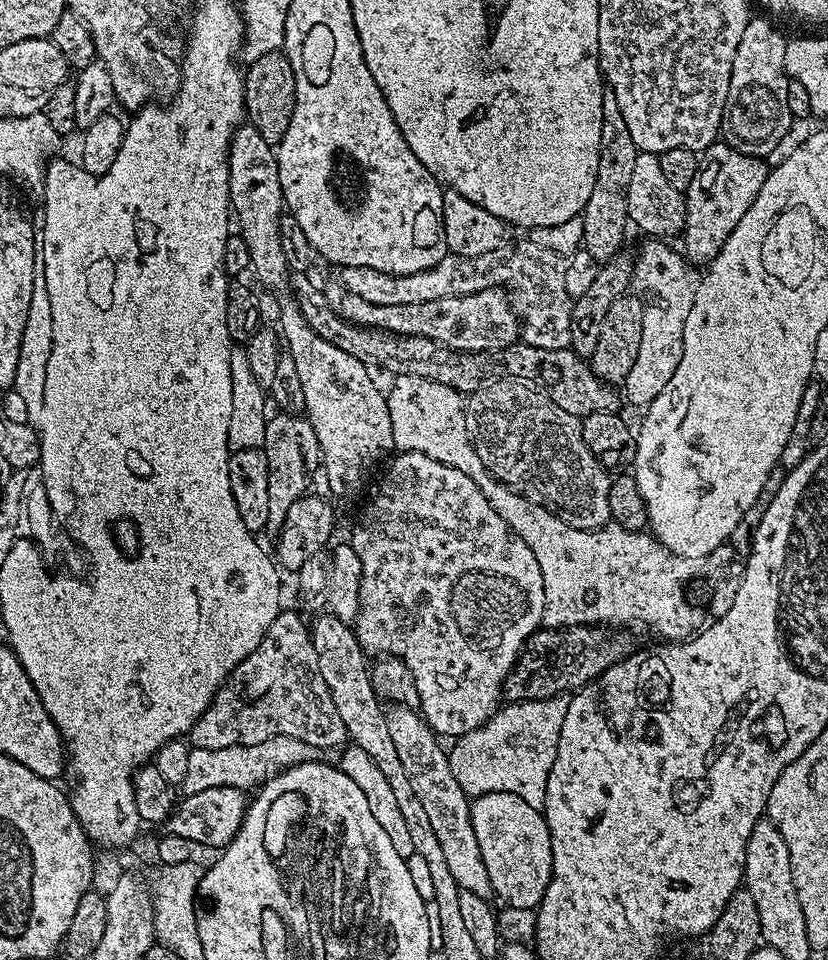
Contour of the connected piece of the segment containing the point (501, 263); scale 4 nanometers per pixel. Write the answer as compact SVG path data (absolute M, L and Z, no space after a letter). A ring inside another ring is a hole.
M531 240L525 242L507 241L497 250L490 250L490 254L477 256L443 256L440 263L424 272L409 276L391 276L378 270L370 270L366 266L346 266L340 268L338 282L350 294L362 298L365 302L374 302L374 306L410 306L410 302L434 302L434 298L447 296L469 296L487 288L507 289L510 293L513 311L519 318L523 343L538 346L539 349L556 350L569 348L571 344L571 312L573 300L566 290L567 261L556 251L538 246Z

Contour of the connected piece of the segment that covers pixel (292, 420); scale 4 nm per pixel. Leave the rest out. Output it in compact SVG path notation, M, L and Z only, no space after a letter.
M277 411L269 415L266 426L263 452L266 454L268 473L270 474L270 518L267 531L279 533L284 524L286 514L298 498L302 498L310 488L310 470L319 465L322 453L318 446L318 434L314 434L314 426L303 415Z

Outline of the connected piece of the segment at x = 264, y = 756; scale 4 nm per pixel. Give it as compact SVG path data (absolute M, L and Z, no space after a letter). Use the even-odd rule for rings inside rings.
M275 736L258 744L240 746L232 745L222 749L204 749L193 747L190 750L189 768L180 785L185 795L200 793L216 788L255 789L267 780L271 780L280 771L294 765L319 763L325 759L325 751L312 748L306 743L288 736Z

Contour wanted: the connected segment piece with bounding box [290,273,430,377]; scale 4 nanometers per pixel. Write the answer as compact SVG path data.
M295 273L290 280L290 288L307 324L320 338L337 346L346 354L356 358L369 368L384 368L392 376L422 377L418 370L428 370L430 364L424 366L424 362L418 362L416 358L410 358L410 352L406 354L402 348L402 342L408 342L408 336L397 336L395 333L386 333L376 328L362 327L360 324L351 324L341 316L335 315L332 308L326 302L323 289L316 288L308 278L307 273Z

